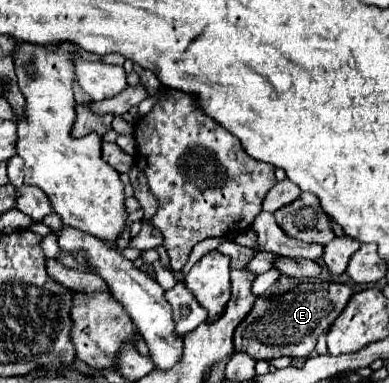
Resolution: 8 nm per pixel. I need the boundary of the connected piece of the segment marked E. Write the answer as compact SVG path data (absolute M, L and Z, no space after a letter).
M300 282L292 294L282 298L256 298L252 312L234 332L234 350L250 354L254 360L274 360L280 356L308 358L320 334L326 334L336 316L346 308L354 290L342 282Z

